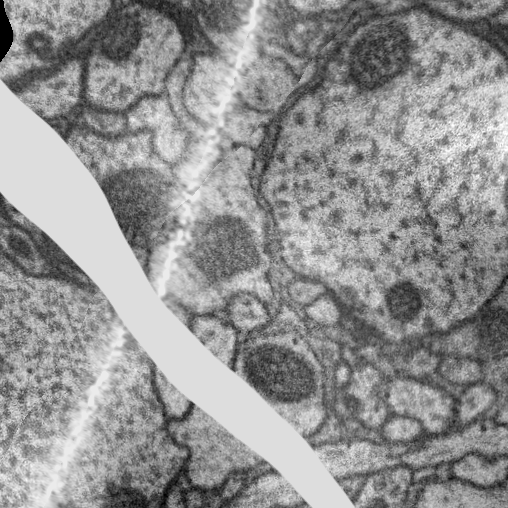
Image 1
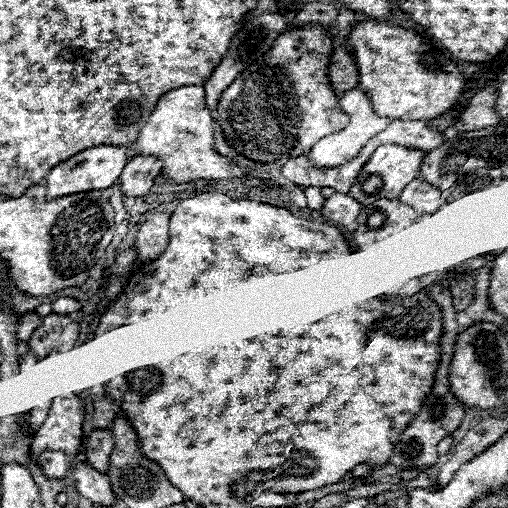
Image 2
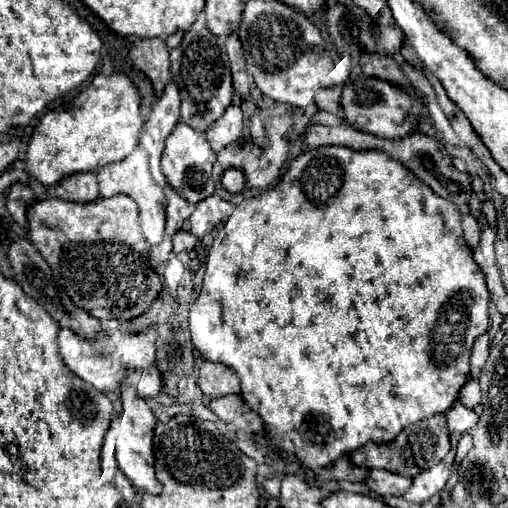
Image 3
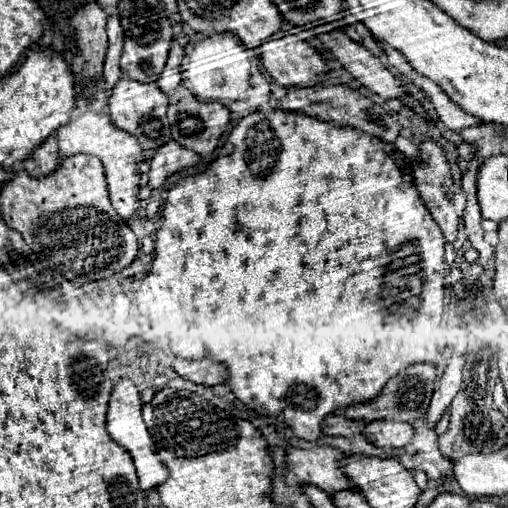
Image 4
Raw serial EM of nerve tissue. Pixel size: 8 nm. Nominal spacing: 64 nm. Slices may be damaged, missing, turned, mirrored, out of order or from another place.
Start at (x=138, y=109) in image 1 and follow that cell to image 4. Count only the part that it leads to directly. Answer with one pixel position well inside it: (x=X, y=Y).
(x=91, y=134)

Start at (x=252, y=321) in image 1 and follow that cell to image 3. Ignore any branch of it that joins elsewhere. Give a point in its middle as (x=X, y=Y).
(x=149, y=382)

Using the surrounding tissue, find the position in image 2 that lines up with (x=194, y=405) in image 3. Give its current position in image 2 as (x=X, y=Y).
(x=124, y=219)

